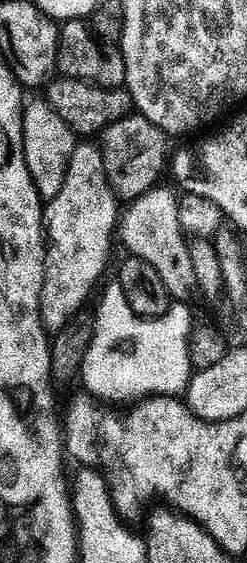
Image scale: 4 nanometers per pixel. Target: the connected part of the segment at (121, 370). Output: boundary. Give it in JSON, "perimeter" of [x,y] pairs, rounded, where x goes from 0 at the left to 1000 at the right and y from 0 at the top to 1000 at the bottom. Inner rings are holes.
{"perimeter":[[[453,494],[429,504],[405,542],[381,547],[364,615],[324,645],[316,668],[340,673],[336,694],[441,719],[502,718],[514,710],[567,714],[628,703],[725,705],[785,659],[765,618],[785,588],[773,551],[700,536],[652,561],[551,561],[510,536],[510,522],[494,522],[482,496]]]}

